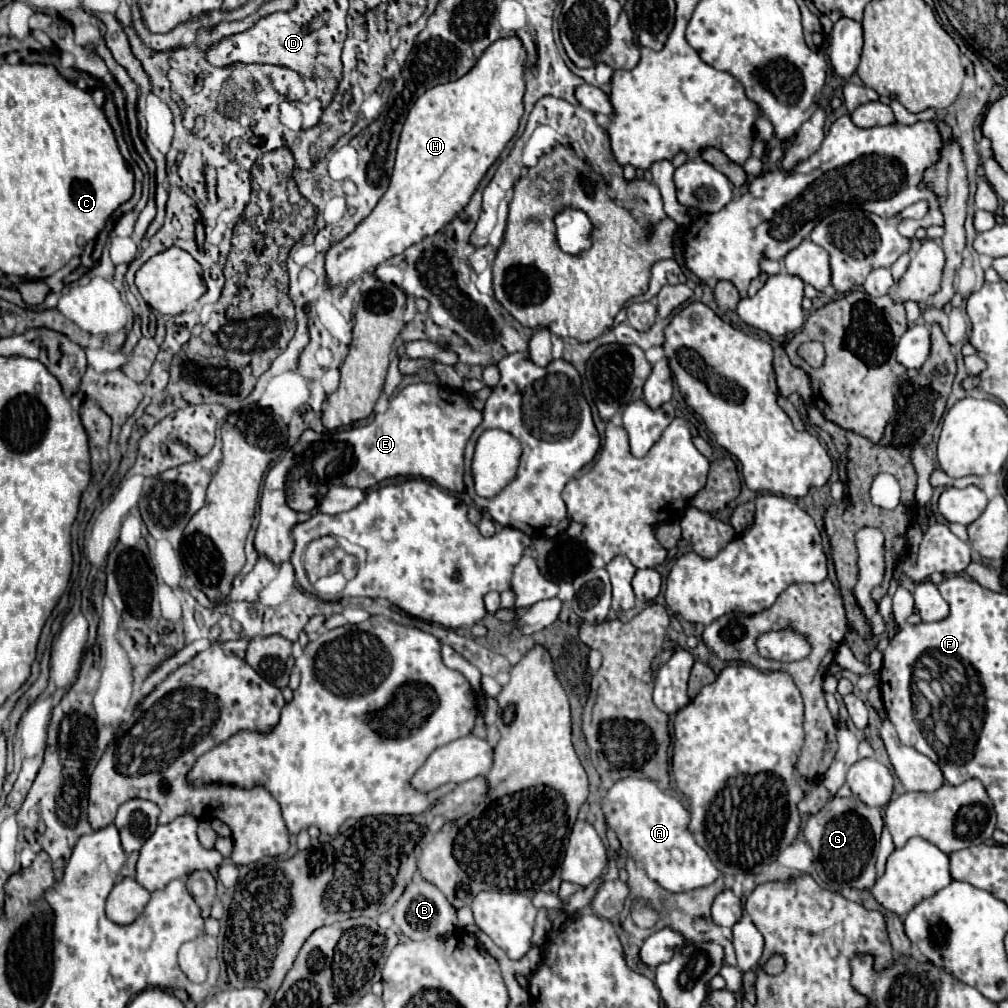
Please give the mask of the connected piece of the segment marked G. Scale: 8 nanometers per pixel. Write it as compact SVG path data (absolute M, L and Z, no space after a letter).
M834 796L818 814L808 818L804 836L814 852L814 868L828 890L840 890L846 884L858 890L870 890L874 886L880 832L880 808L870 808L856 798Z

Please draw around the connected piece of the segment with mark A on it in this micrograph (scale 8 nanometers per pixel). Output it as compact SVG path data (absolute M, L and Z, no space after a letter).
M620 780L620 782L616 782L602 796L602 814L604 814L604 824L616 832L620 846L630 854L630 858L640 862L642 868L648 872L648 876L652 880L656 880L668 892L696 890L696 888L712 884L720 876L720 872L714 868L714 864L710 864L710 858L706 856L706 852L702 852L702 848L698 848L694 838L686 830L688 822L690 822L688 810L680 804L678 798L662 792L654 782L650 782L650 780Z

